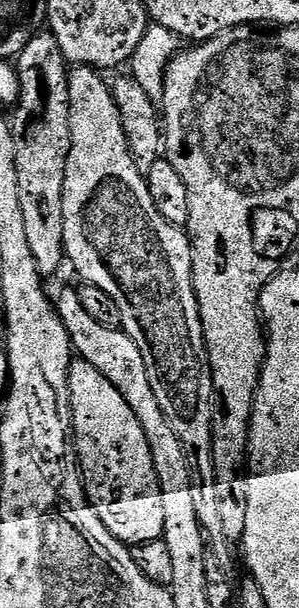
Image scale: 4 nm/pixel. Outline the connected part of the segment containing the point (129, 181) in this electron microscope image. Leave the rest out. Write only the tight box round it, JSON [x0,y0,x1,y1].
[62,66,190,319]

